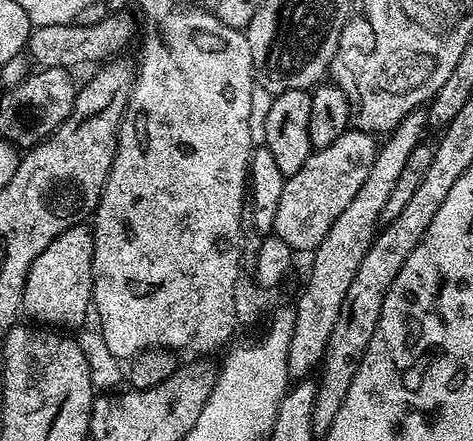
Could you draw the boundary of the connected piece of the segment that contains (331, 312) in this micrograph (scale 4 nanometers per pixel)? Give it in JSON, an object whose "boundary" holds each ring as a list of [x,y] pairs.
{"boundary":[[[424,108],[416,109],[415,112],[407,114],[394,127],[393,132],[380,142],[375,155],[375,163],[371,163],[371,171],[367,171],[367,179],[363,179],[363,187],[359,187],[355,199],[351,199],[351,203],[347,203],[347,208],[340,213],[339,219],[335,219],[335,223],[331,223],[331,231],[327,231],[323,243],[319,243],[319,247],[312,250],[311,257],[313,257],[314,265],[309,269],[305,290],[298,295],[297,301],[295,300],[295,331],[291,331],[291,343],[287,351],[287,367],[290,378],[308,378],[309,372],[312,369],[314,372],[324,361],[325,348],[331,339],[331,331],[335,331],[335,323],[339,323],[339,311],[343,307],[343,299],[347,299],[347,291],[351,288],[351,279],[355,279],[355,275],[359,271],[359,263],[363,263],[363,255],[367,255],[374,237],[379,232],[380,212],[386,206],[387,199],[390,197],[391,191],[394,190],[395,183],[398,182],[399,175],[402,174],[403,167],[406,166],[407,159],[410,158],[411,151],[415,150],[417,145],[422,144],[424,137],[421,136],[424,135],[425,129],[427,130],[427,113]]]}

